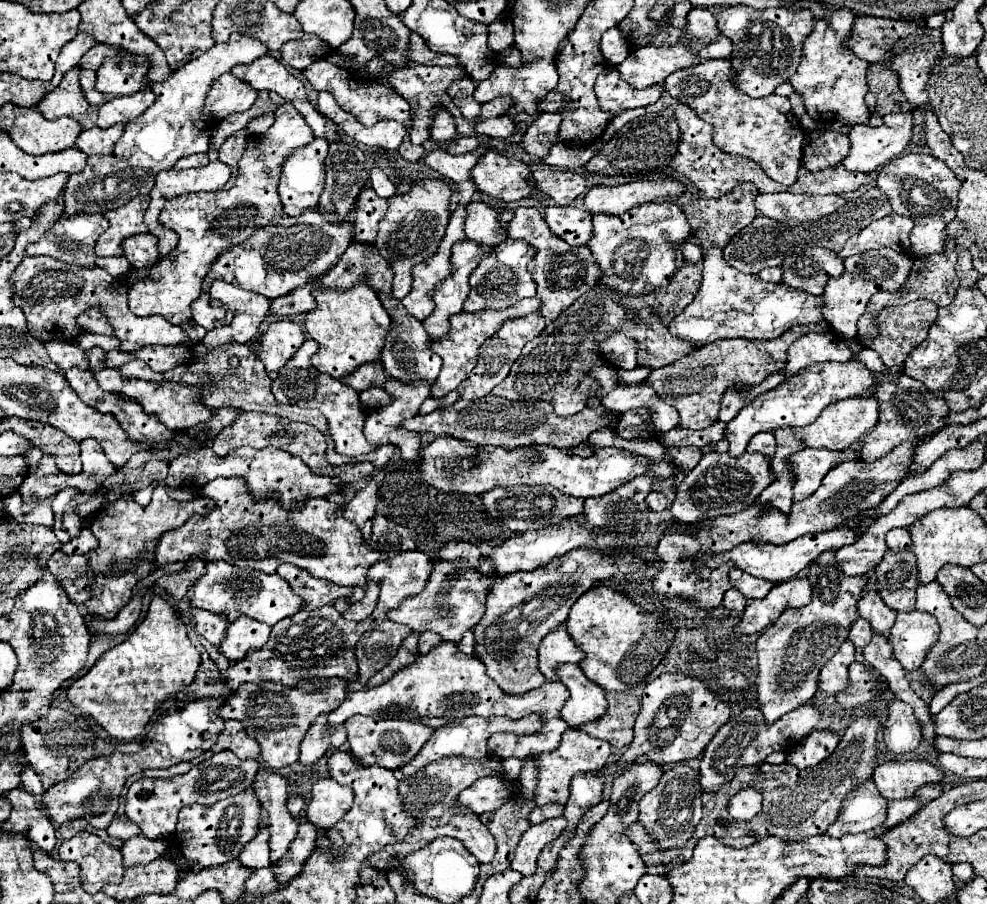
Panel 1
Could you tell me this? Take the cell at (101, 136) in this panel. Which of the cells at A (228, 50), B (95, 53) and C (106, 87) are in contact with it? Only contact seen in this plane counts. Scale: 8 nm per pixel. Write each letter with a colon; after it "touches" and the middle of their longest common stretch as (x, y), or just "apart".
A: touches (113, 148)
B: apart
C: apart

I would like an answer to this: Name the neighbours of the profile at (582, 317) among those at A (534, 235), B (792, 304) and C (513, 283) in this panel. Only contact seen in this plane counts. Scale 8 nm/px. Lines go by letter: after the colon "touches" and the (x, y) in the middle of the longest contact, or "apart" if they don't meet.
A: touches (573, 302)
B: touches (680, 338)
C: apart

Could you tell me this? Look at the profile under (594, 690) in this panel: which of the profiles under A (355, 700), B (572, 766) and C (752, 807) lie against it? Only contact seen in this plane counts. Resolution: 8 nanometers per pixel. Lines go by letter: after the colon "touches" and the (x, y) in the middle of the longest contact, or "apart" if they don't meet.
A: touches (564, 703)
B: touches (576, 727)
C: apart

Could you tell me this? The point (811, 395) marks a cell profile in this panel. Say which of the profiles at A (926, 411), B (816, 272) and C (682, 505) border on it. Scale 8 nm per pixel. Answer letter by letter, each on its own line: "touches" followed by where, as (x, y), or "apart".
A: touches (873, 388)
B: apart
C: touches (735, 456)

